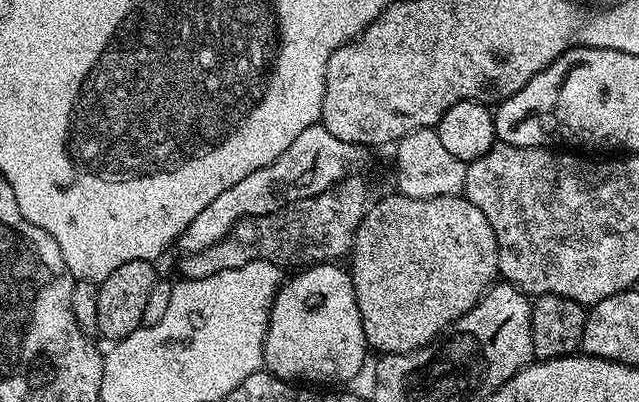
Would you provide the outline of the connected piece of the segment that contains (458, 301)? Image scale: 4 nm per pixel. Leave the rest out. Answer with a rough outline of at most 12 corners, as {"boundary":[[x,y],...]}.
{"boundary":[[461,195],[373,200],[350,254],[377,354],[424,348],[498,277]]}

